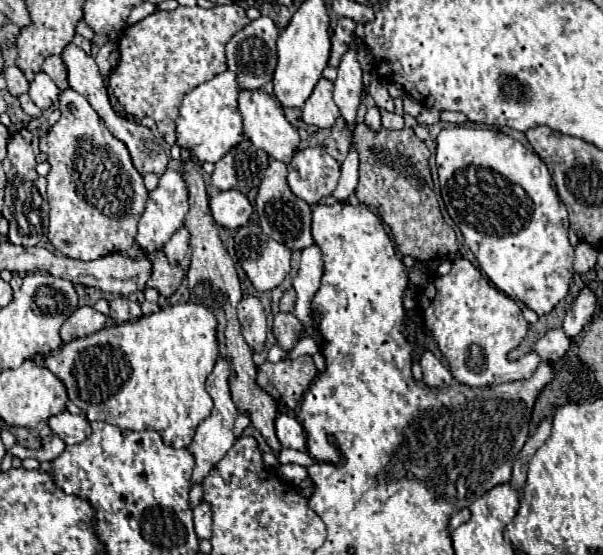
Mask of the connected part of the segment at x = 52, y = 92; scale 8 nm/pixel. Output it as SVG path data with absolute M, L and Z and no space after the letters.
M38 73L36 79L30 83L30 91L28 91L32 101L40 109L50 109L54 105L54 101L58 99L58 93L60 93L60 89L46 73Z

